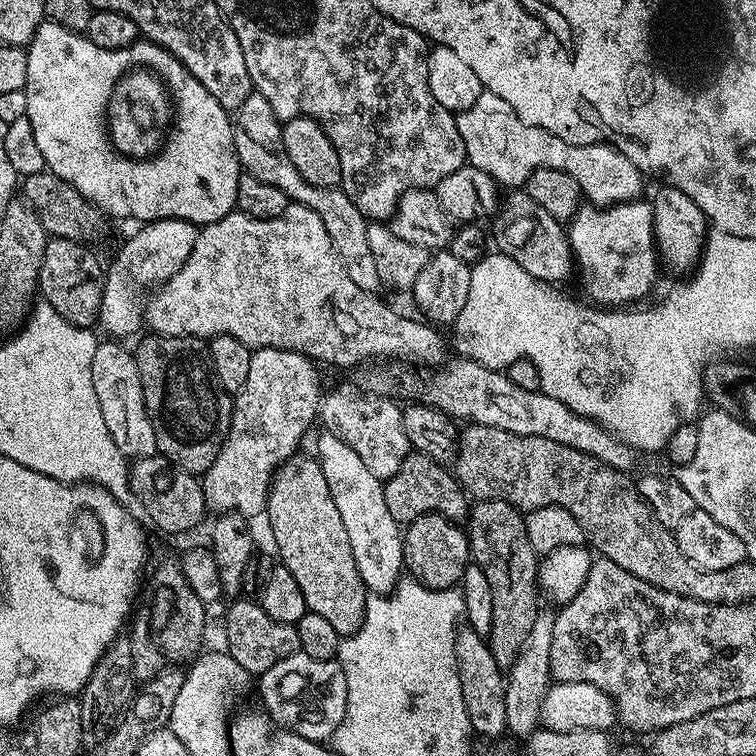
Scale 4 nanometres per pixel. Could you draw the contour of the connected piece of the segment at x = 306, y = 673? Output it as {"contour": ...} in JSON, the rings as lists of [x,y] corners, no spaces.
{"contour":[[[295,652],[290,658],[282,658],[270,670],[266,670],[258,678],[260,684],[260,700],[263,711],[272,718],[273,725],[286,728],[307,740],[327,741],[338,730],[342,718],[346,714],[346,674],[342,670],[339,659],[319,660],[310,658],[304,652]]]}

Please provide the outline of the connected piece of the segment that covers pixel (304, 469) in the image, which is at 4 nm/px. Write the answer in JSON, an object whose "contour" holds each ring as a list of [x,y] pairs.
{"contour":[[[293,454],[276,469],[268,488],[266,517],[268,516],[268,524],[272,527],[272,540],[280,551],[279,563],[290,570],[290,574],[294,574],[294,582],[298,582],[309,612],[319,614],[324,621],[330,622],[330,626],[338,630],[340,637],[353,636],[364,621],[370,593],[364,587],[362,574],[358,574],[354,553],[350,551],[350,537],[346,535],[346,525],[338,514],[338,506],[334,506],[334,498],[330,498],[330,486],[326,486],[326,474],[322,474],[319,459],[312,454],[300,455]]]}

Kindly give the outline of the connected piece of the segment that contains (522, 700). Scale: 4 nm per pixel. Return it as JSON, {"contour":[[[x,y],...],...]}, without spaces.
{"contour":[[[541,611],[537,615],[534,626],[530,626],[530,634],[520,645],[511,668],[506,672],[504,686],[504,705],[506,706],[506,729],[509,733],[527,738],[541,727],[540,715],[542,702],[553,683],[550,674],[550,638],[554,638],[555,615],[550,611]]]}

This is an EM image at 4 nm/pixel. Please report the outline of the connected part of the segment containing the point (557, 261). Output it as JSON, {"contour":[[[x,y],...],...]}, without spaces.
{"contour":[[[512,190],[507,195],[504,205],[503,200],[499,205],[500,213],[499,208],[495,213],[496,225],[492,228],[493,233],[491,232],[495,247],[514,258],[534,278],[553,286],[559,285],[559,280],[566,279],[574,272],[574,257],[565,225],[553,218],[543,206],[538,206],[538,202],[534,202],[528,192]]]}

